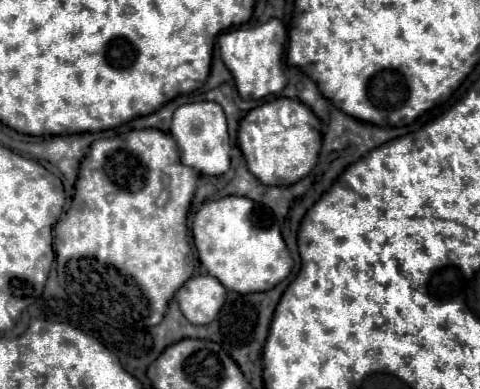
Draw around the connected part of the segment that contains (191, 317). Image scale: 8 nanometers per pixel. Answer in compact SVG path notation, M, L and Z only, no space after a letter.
M197 275L185 281L175 299L187 321L193 325L207 325L225 303L225 287L211 275Z

